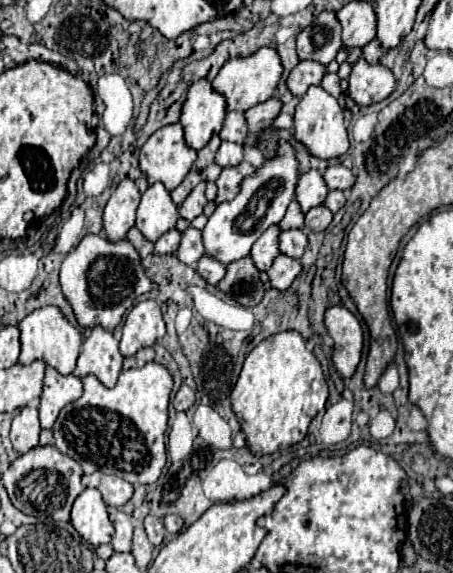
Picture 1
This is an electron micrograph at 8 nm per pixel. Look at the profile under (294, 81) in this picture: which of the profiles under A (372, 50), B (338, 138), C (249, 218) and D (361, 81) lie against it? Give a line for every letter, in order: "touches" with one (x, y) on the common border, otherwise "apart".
A: apart
B: touches (307, 89)
C: apart
D: apart

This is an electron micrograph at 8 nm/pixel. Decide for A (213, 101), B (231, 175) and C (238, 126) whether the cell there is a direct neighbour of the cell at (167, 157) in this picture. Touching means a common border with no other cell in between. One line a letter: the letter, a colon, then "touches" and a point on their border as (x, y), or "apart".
A: touches (184, 137)
B: apart
C: apart

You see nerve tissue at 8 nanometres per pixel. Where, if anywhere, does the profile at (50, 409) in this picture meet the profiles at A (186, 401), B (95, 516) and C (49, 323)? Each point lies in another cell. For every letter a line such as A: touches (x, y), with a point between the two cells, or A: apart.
A: apart
B: apart
C: touches (59, 371)

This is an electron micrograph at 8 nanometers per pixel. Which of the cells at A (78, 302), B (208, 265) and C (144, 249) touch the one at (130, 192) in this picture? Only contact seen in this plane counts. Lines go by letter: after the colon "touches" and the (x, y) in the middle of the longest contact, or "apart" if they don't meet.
A: touches (111, 240)
B: apart
C: touches (129, 229)

